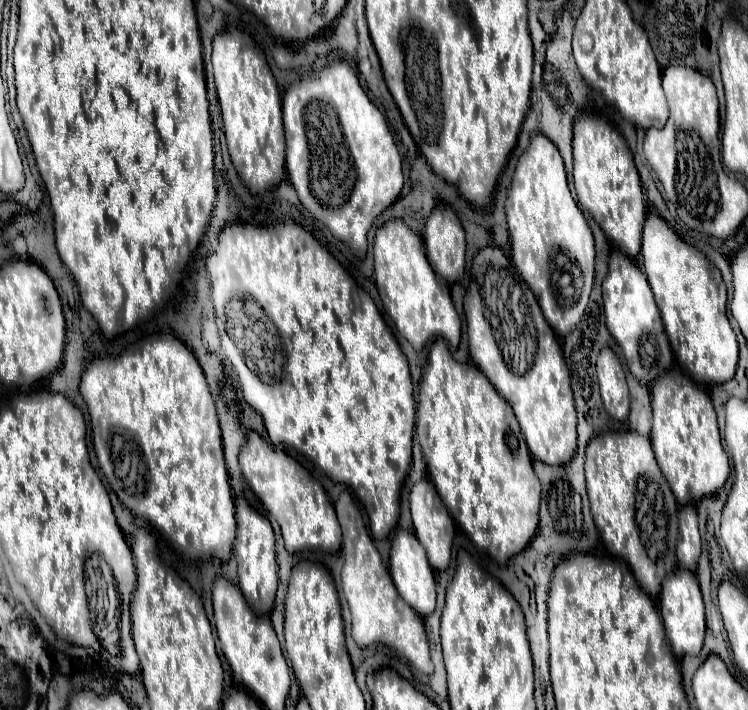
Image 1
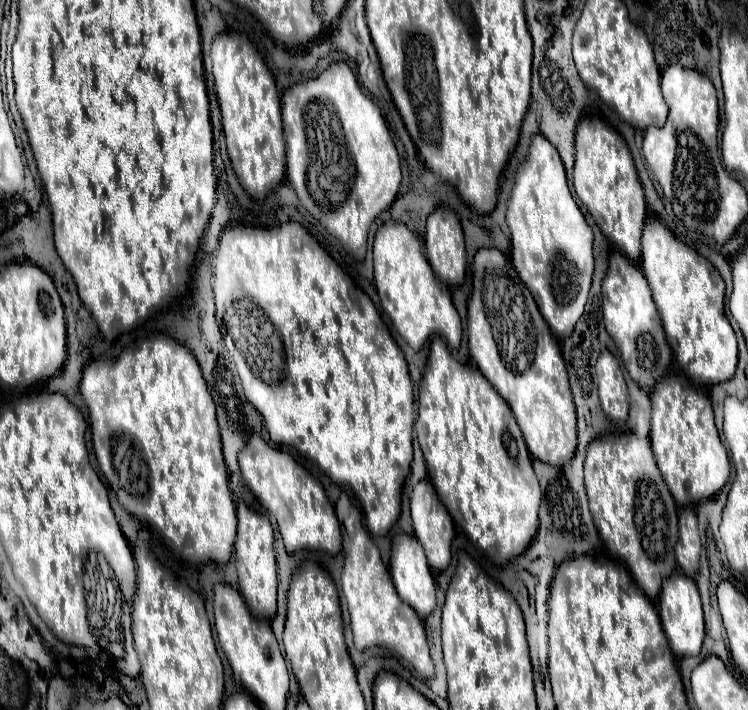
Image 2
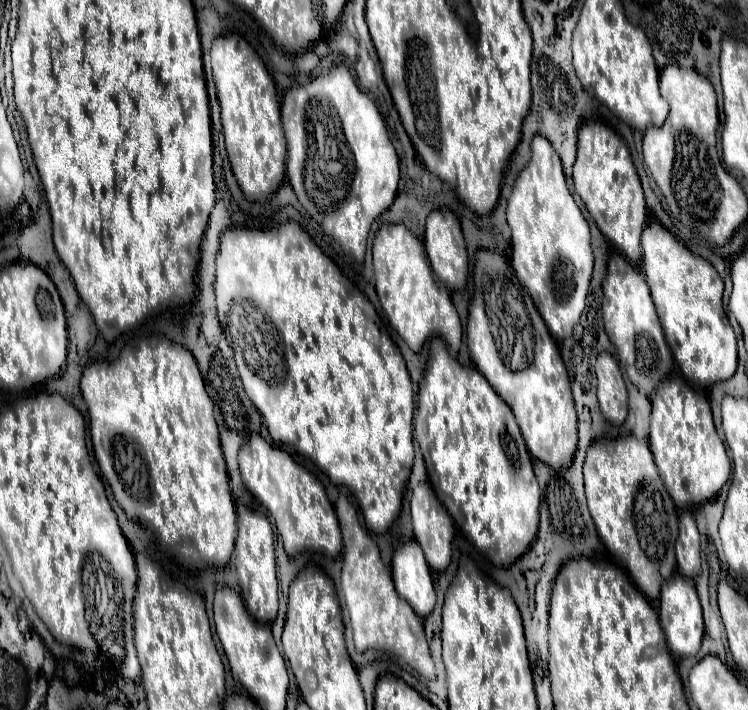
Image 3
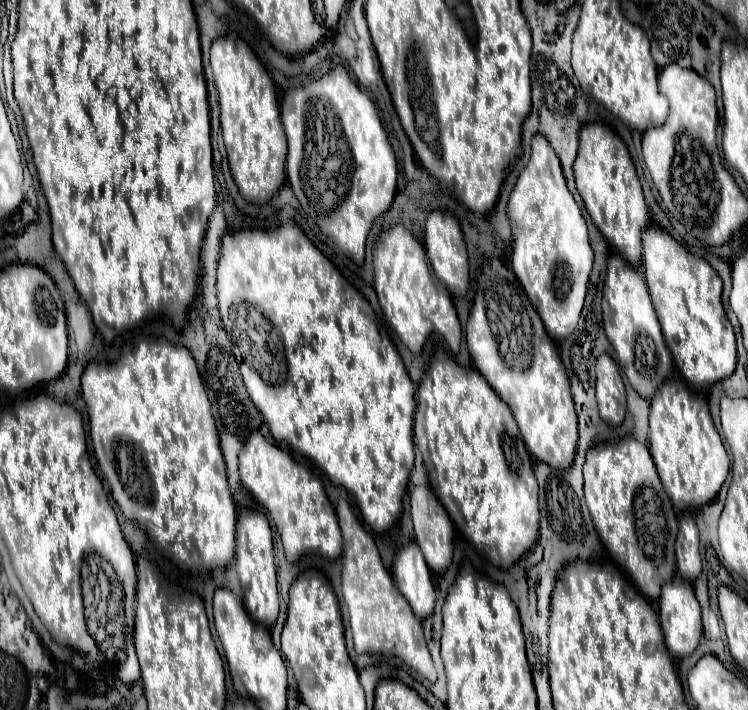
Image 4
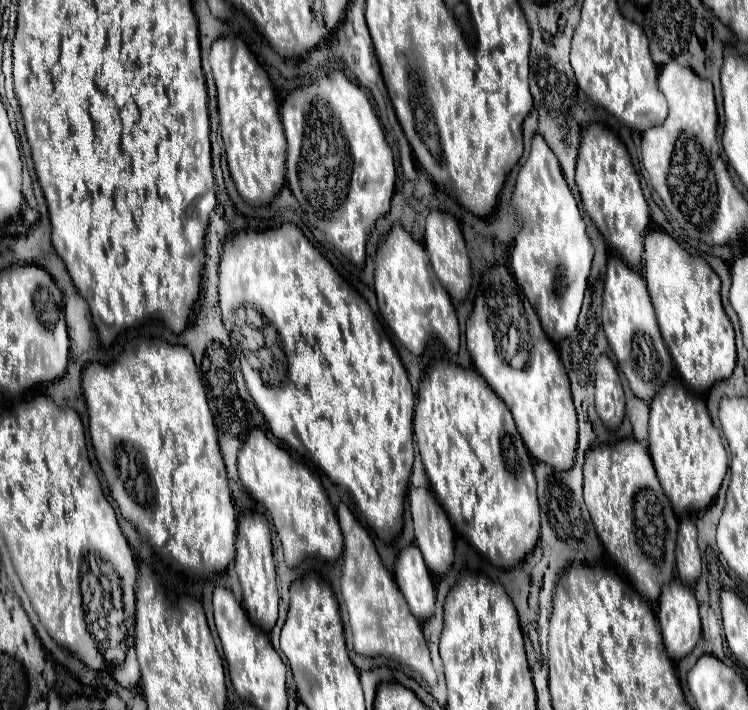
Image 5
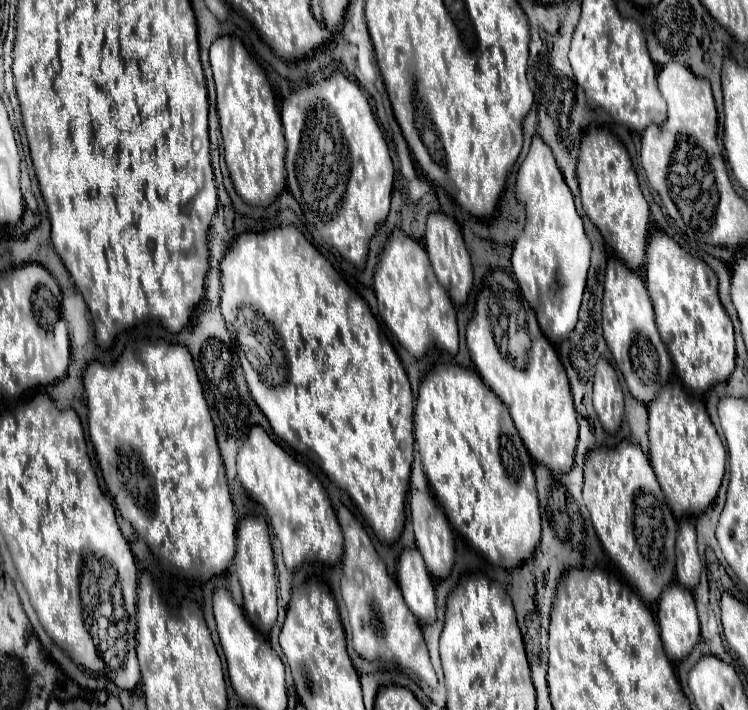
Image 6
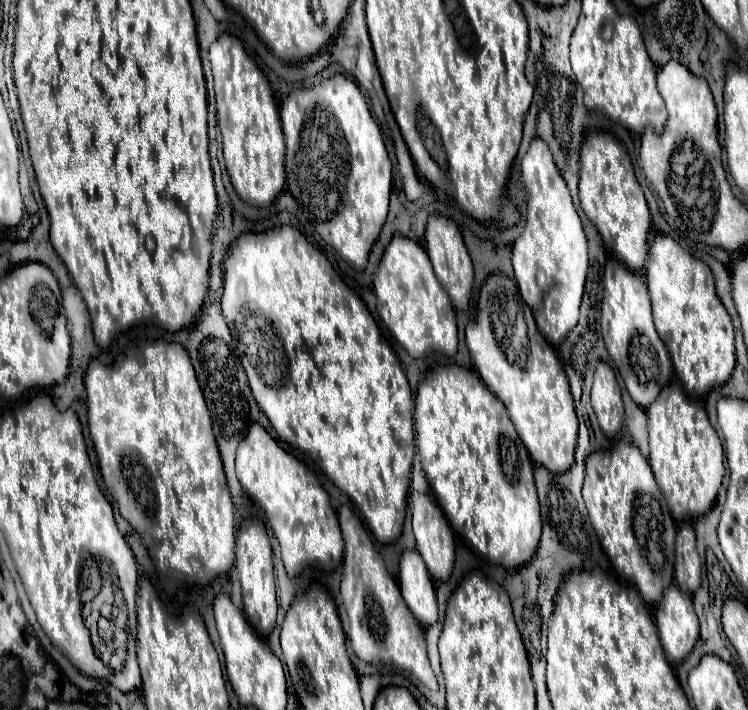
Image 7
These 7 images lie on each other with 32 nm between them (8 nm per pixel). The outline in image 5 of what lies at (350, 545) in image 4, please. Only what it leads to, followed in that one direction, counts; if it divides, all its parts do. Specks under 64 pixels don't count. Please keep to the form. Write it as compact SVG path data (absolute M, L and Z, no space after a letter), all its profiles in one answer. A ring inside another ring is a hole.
M340 502L338 520L344 534L344 566L342 566L342 596L350 612L354 650L364 656L386 656L400 660L418 672L430 686L436 684L436 672L422 634L422 624L412 616L404 596L396 588L392 574L384 568L370 534L356 520L352 510Z

